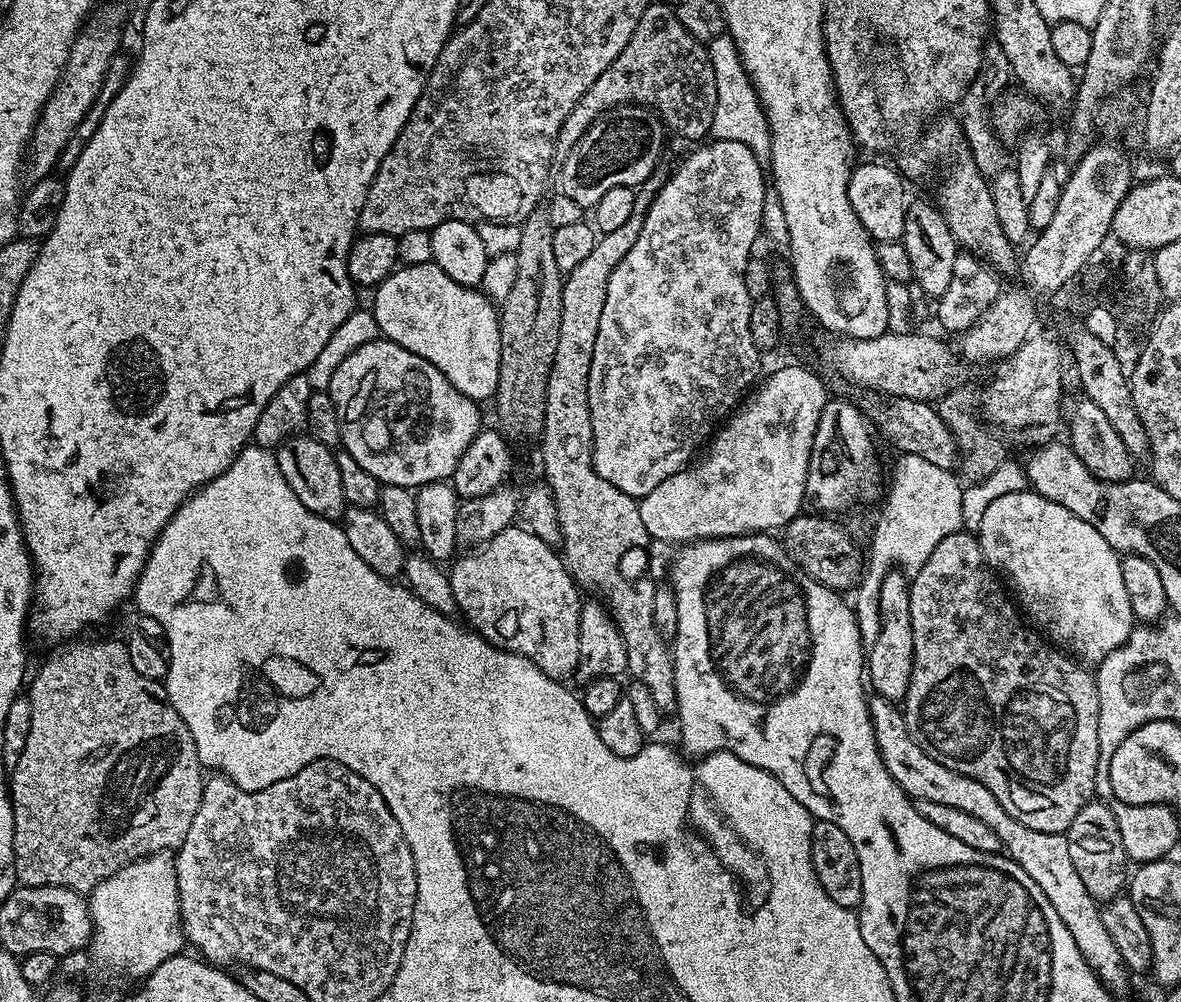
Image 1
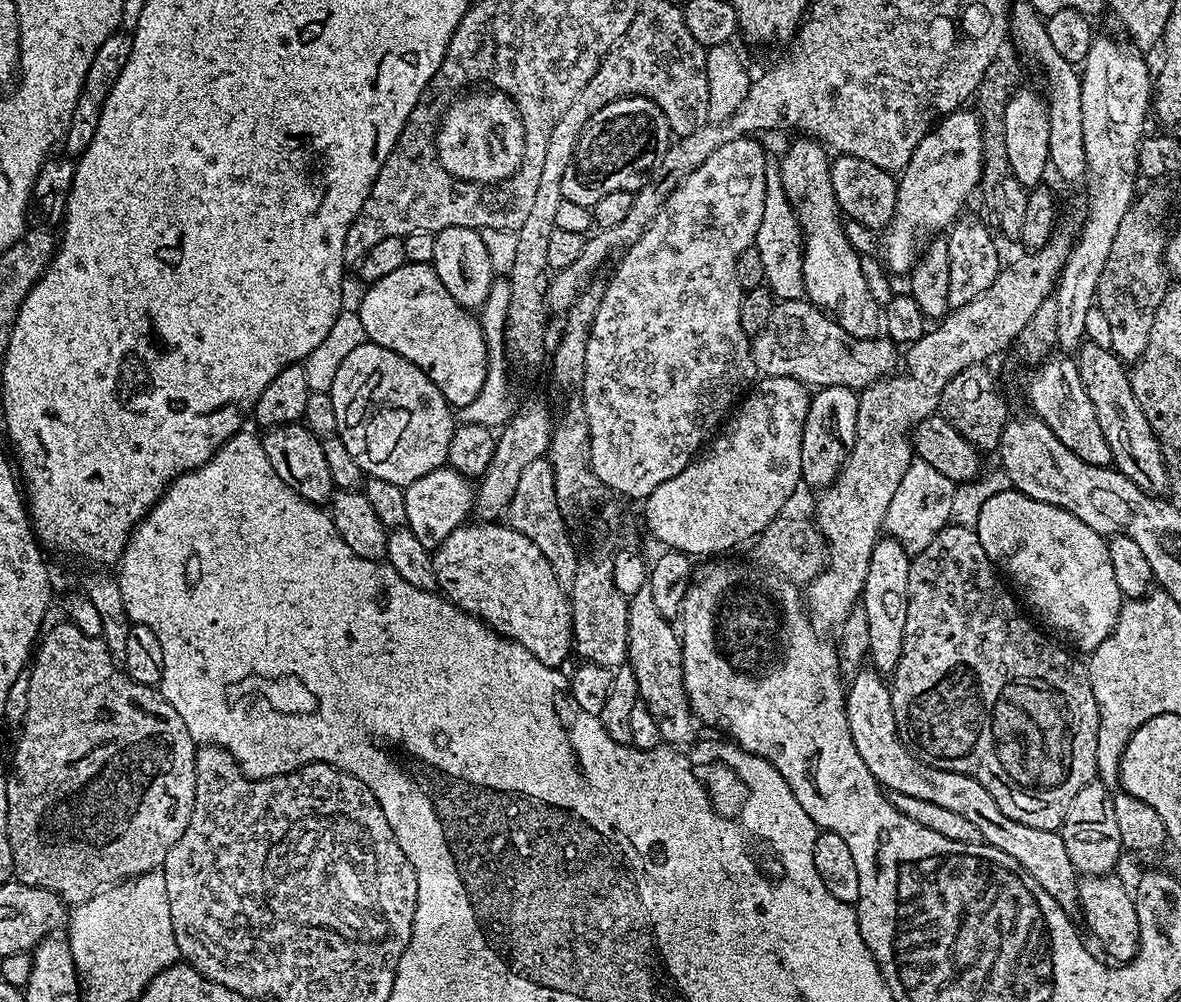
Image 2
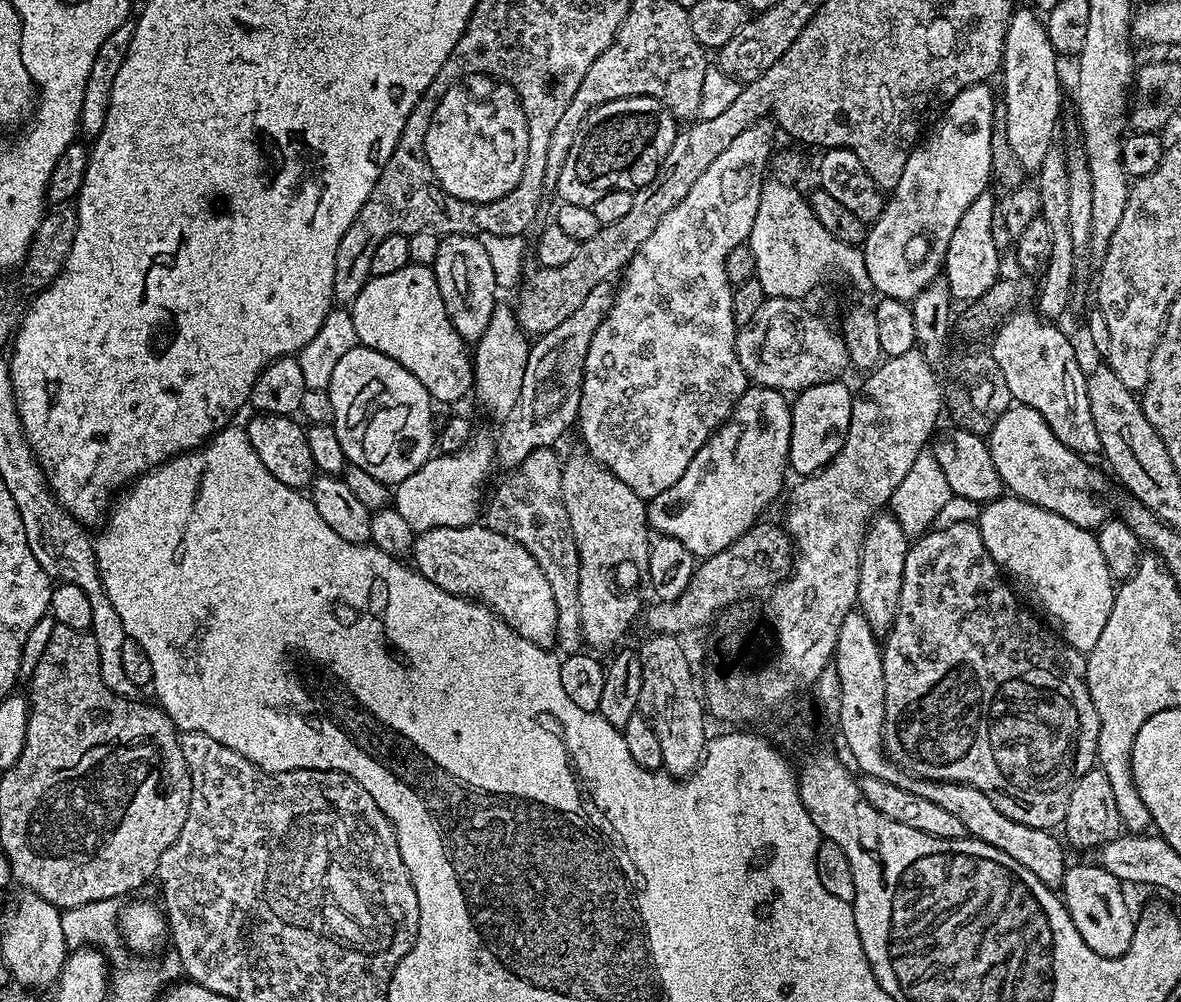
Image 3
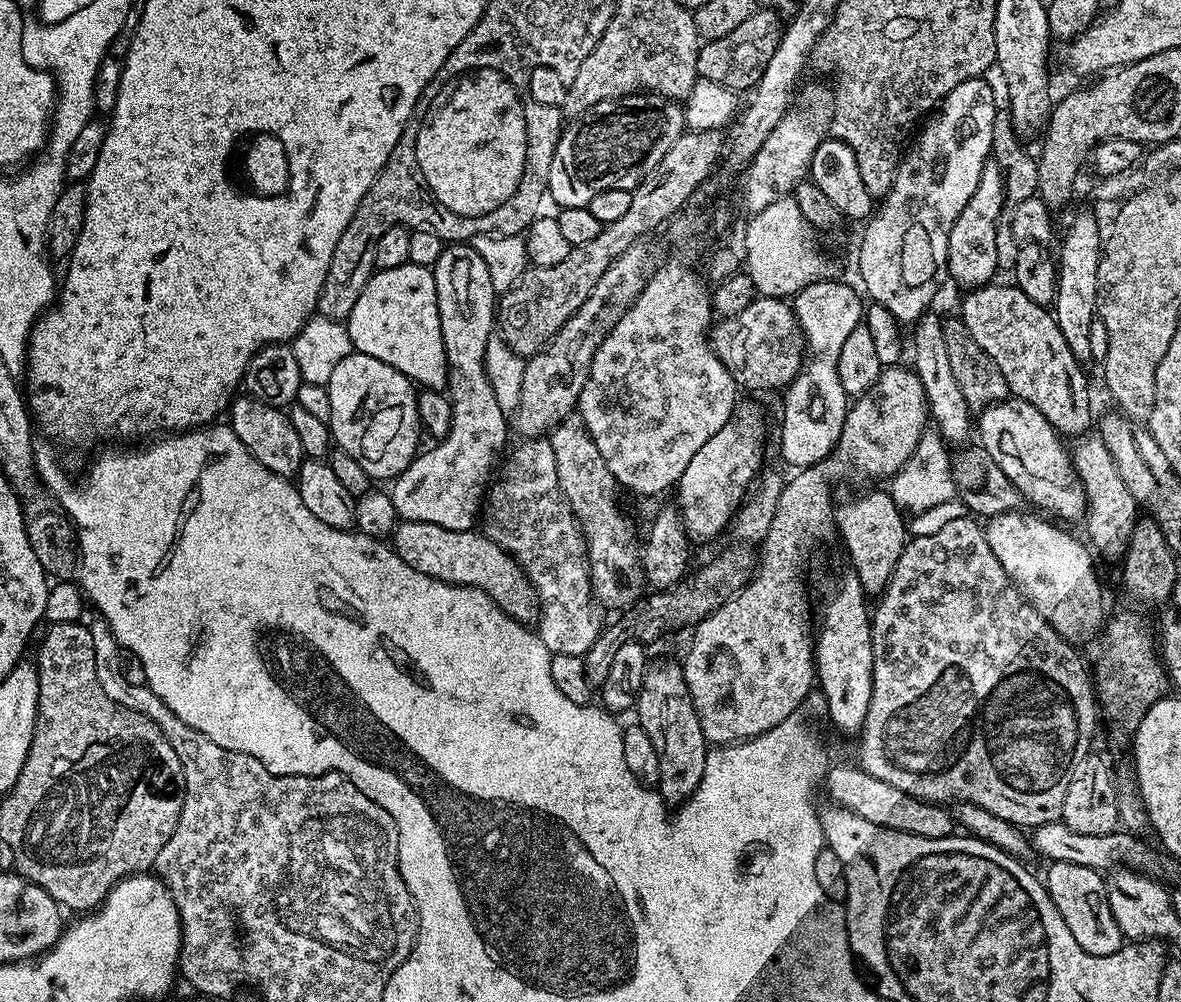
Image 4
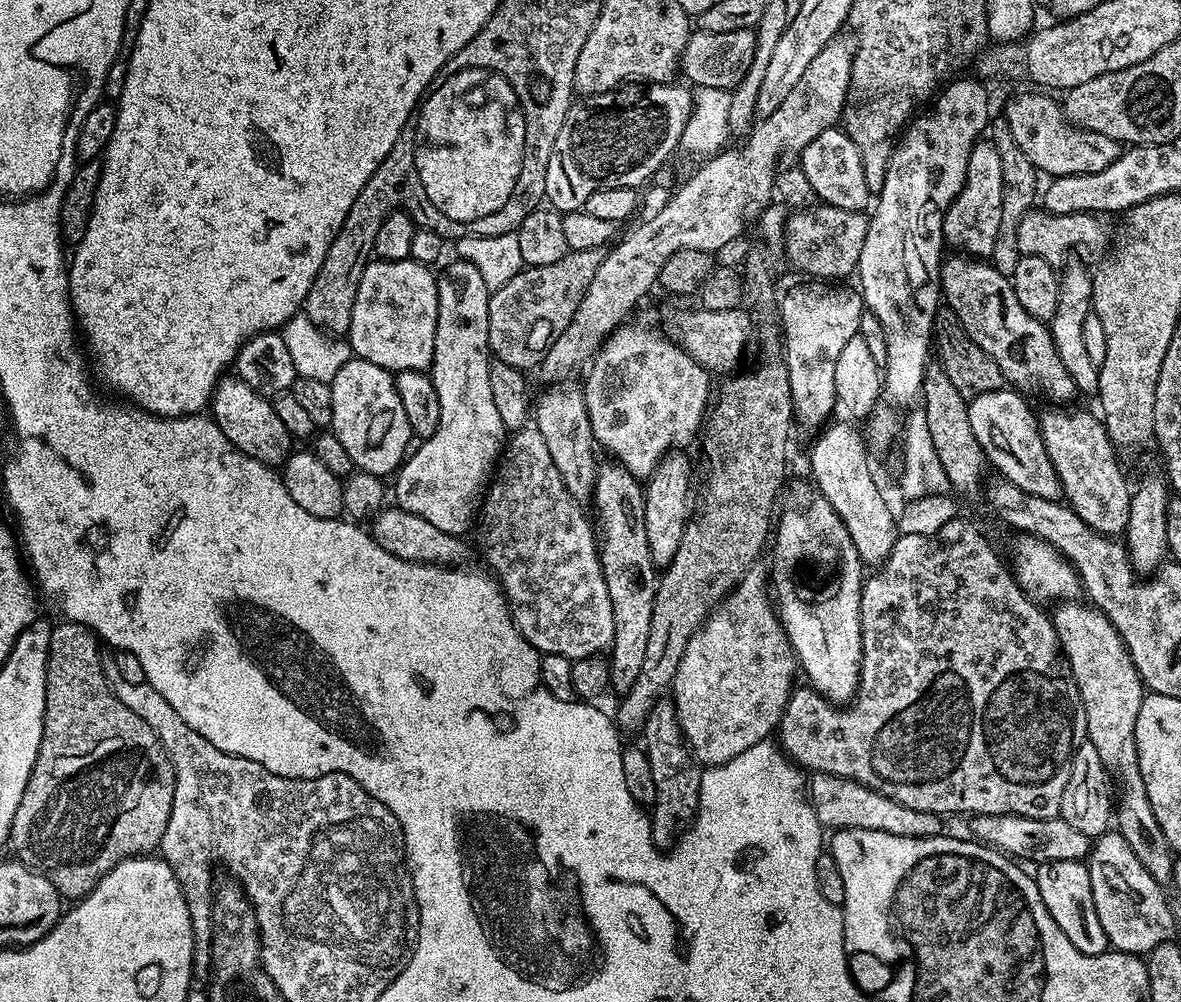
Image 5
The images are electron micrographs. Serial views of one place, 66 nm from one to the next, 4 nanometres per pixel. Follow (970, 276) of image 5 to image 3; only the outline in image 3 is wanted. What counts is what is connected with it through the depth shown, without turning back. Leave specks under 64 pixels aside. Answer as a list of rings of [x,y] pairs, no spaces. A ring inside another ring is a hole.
[[[1017,310],[995,329],[990,345],[994,362],[998,362],[1015,403],[1038,410],[1050,430],[1054,430],[1058,442],[1085,458],[1092,458],[1100,452],[1100,443],[1094,414],[1090,414],[1085,369],[1080,369],[1076,348],[1068,341],[1067,334],[1056,328],[1060,326],[1032,312]]]

